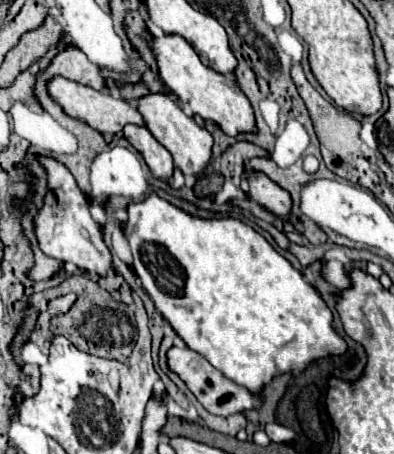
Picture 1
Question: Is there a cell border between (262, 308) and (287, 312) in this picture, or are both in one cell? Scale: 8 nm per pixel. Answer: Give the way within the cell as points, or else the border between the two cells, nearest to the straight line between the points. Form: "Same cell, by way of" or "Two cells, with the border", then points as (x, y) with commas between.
Same cell, by way of (274, 313)

